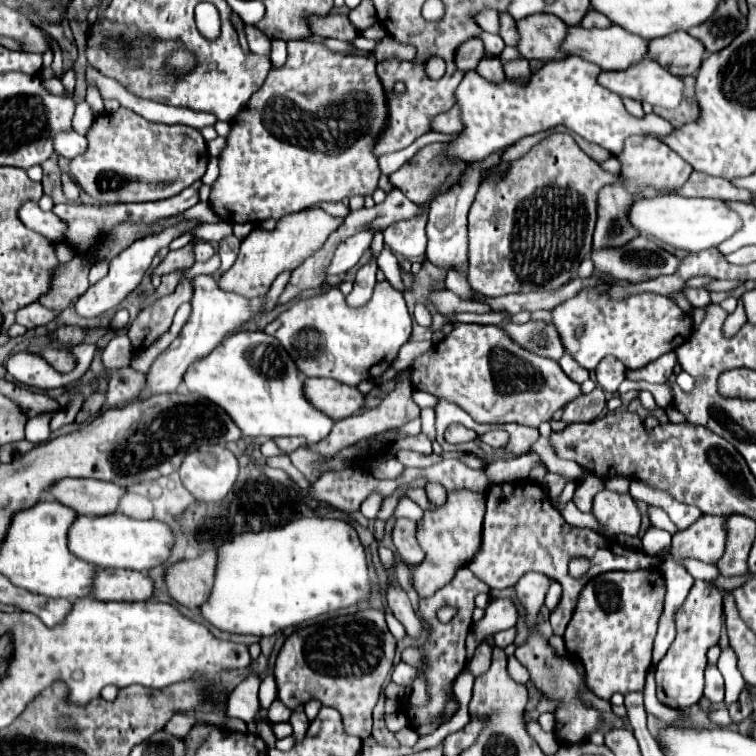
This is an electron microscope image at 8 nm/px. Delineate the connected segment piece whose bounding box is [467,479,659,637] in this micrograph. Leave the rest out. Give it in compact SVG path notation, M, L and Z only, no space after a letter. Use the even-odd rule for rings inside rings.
M523 479L515 483L501 483L501 503L487 503L483 545L467 567L473 571L475 577L485 581L491 589L513 587L519 581L519 577L527 571L537 571L559 581L563 585L563 597L557 609L551 613L551 627L555 635L563 637L571 621L571 615L577 607L579 593L589 579L607 571L635 571L635 569L651 569L657 565L659 563L655 557L643 551L631 551L617 539L609 539L591 529L581 529L565 523L561 513L549 501L545 487L531 479ZM579 555L591 559L591 569L583 579L575 581L567 573L567 563L571 557Z

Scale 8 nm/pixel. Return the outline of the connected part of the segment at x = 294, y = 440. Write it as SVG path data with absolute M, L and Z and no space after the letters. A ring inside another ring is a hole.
M279 437L279 439L275 439L275 443L279 445L279 449L291 453L291 451L303 447L307 441L305 441L305 437Z

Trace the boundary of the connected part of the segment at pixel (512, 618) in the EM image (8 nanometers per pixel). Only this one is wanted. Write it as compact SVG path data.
M493 599L491 605L485 611L485 617L477 621L467 637L467 649L469 655L473 655L475 647L491 633L499 633L503 629L515 627L519 621L519 609L513 599Z

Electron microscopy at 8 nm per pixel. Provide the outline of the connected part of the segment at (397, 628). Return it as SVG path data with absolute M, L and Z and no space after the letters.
M385 613L385 621L387 621L387 625L389 625L389 631L395 635L395 639L401 639L403 635L405 635L405 627L393 617L393 613Z

